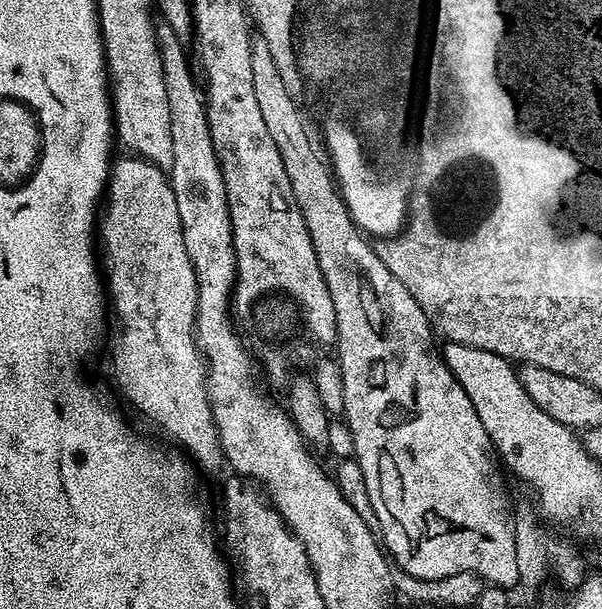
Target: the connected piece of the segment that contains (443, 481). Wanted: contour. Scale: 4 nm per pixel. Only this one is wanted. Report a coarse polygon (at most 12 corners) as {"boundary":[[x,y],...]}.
{"boundary":[[253,91],[335,304],[354,460],[398,568],[519,585],[500,458],[315,150]]}

